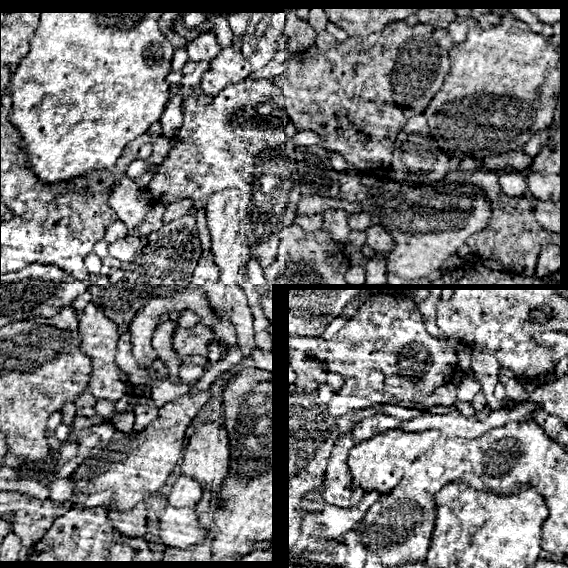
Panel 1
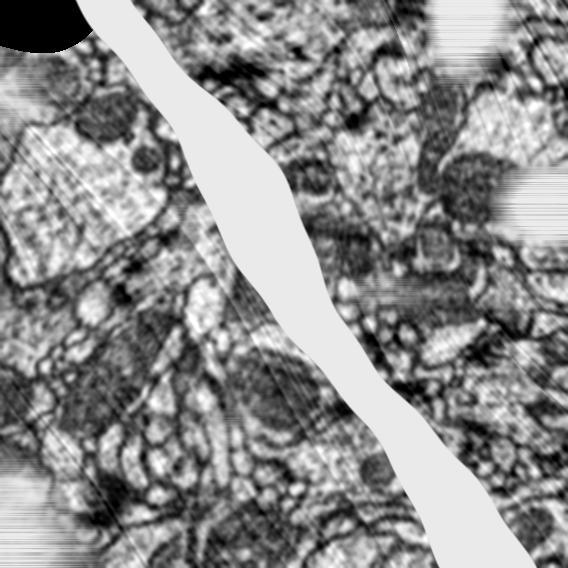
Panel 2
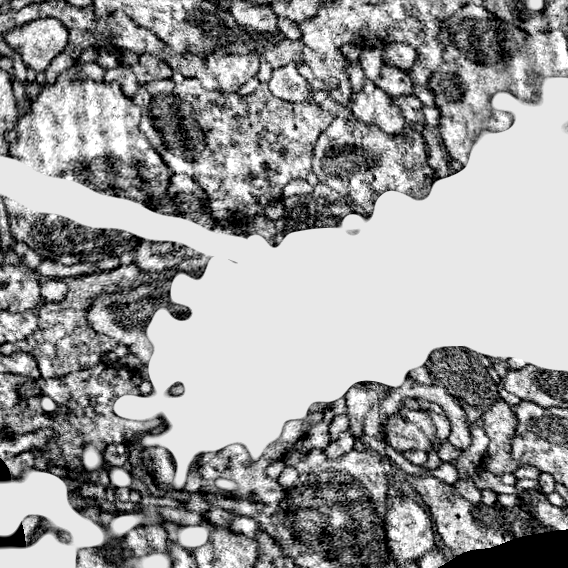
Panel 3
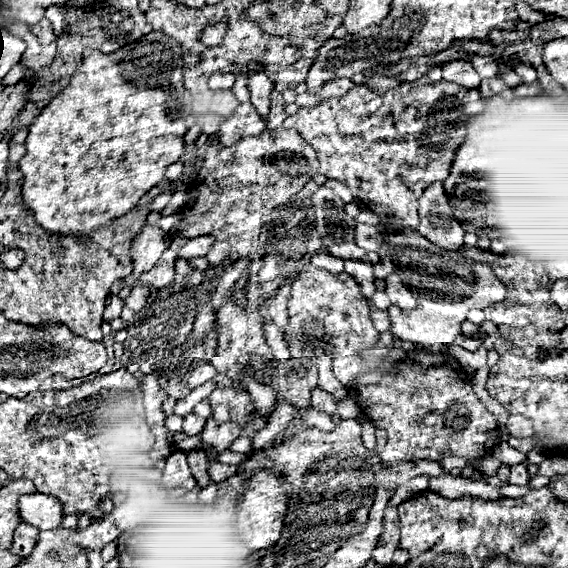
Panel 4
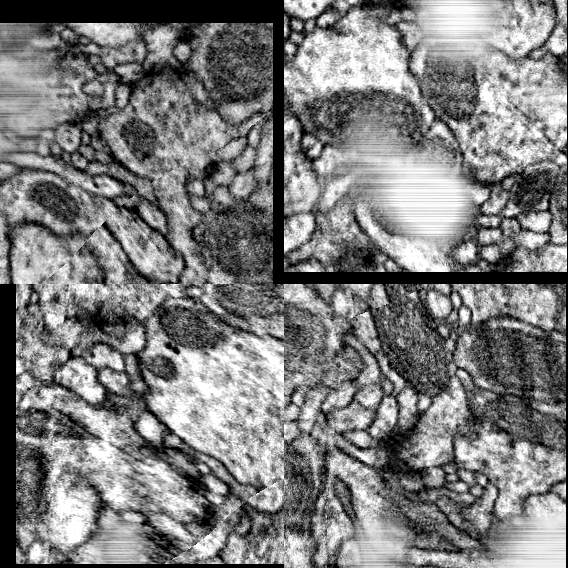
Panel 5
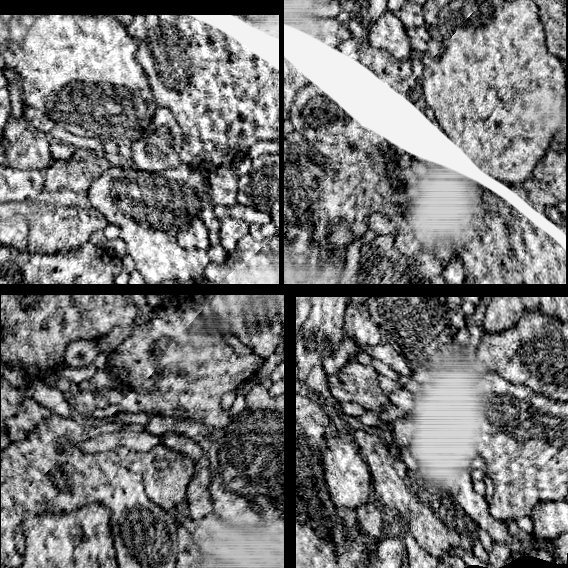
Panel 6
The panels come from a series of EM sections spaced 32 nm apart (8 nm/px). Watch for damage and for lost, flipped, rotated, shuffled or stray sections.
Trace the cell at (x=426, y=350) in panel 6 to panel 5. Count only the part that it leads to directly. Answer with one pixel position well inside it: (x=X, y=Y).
(x=411, y=340)

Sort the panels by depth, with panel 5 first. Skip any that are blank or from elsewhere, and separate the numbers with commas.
5, 2, 1, 3, 6, 4

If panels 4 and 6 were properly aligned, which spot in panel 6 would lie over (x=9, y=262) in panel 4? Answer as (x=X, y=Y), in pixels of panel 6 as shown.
(x=559, y=217)

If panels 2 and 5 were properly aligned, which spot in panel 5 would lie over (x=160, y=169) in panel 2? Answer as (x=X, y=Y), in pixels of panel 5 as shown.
(x=150, y=377)

